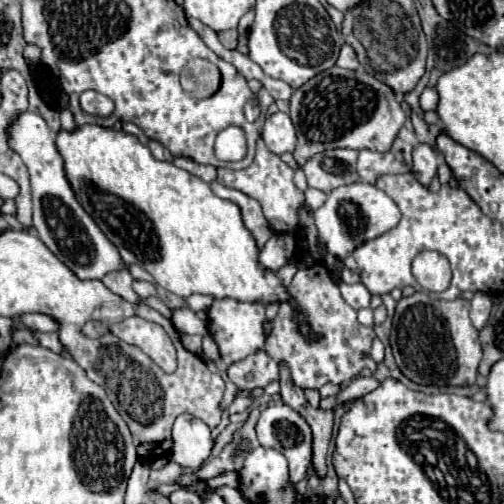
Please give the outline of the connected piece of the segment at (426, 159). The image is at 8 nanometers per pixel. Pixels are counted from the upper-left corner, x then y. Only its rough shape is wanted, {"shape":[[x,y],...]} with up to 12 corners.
{"shape":[[419,143],[413,149],[415,179],[429,187],[437,175],[437,153]]}

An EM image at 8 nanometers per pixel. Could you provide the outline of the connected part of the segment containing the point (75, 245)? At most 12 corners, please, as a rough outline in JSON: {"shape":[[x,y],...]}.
{"shape":[[17,113],[7,143],[29,169],[33,227],[83,281],[125,269],[75,201],[43,117]]}

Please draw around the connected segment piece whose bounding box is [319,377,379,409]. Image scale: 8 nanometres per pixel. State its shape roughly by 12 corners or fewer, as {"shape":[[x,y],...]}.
{"shape":[[357,377],[337,395],[321,399],[319,409],[333,409],[347,399],[359,399],[379,381]]}

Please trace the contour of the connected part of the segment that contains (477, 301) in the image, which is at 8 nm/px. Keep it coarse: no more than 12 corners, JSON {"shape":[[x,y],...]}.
{"shape":[[487,293],[471,299],[471,323],[481,331],[487,325],[492,299]]}

